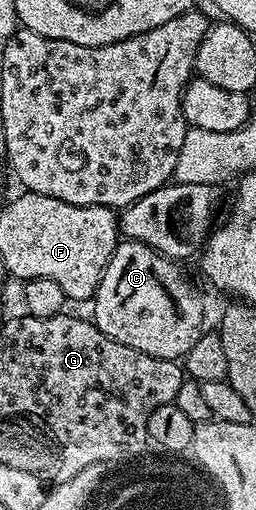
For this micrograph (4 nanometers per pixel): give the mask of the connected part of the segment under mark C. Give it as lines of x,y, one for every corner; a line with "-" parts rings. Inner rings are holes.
120,240
103,272
93,298
95,326
109,339
125,343
157,359
179,361
204,332
203,301
199,293
183,278
182,264
154,253
140,241

